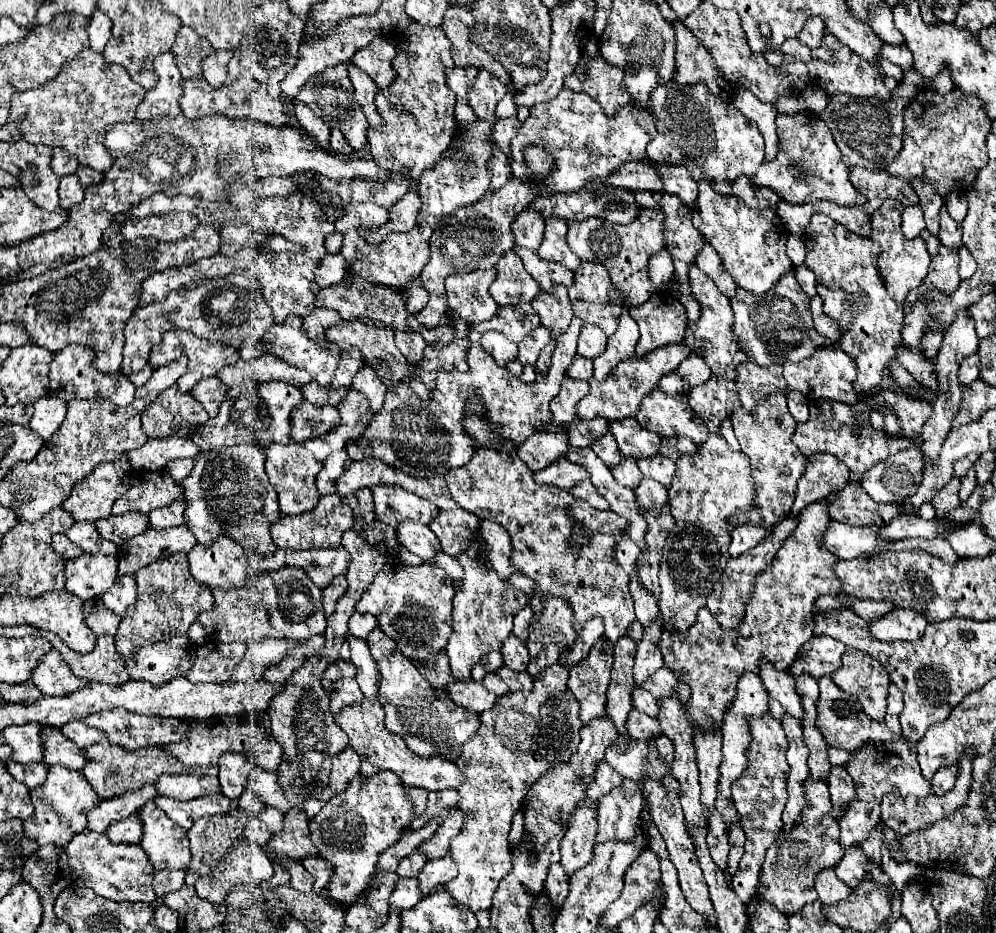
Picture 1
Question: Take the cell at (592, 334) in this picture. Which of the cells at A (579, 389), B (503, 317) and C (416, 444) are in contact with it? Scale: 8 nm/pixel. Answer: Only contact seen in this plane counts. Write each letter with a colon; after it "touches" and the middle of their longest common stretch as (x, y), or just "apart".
A: apart
B: apart
C: touches (577, 339)

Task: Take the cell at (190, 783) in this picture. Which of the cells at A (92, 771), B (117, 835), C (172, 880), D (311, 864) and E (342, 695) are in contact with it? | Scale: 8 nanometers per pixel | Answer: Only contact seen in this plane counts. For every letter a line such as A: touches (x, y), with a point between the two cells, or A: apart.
A: touches (185, 773)
B: apart
C: apart
D: apart
E: apart

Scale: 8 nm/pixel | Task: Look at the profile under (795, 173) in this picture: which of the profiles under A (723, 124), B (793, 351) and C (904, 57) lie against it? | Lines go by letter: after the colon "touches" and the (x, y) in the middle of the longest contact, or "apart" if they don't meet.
A: touches (757, 168)
B: apart
C: apart

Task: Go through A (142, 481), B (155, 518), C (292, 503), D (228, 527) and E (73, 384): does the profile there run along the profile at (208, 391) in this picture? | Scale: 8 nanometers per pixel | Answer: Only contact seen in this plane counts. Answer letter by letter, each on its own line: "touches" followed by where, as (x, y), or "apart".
A: apart
B: apart
C: apart
D: apart
E: apart

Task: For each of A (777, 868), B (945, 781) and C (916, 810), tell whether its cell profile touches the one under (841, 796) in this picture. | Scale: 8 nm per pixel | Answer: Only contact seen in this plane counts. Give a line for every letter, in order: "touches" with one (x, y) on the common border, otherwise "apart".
A: touches (831, 801)
B: apart
C: apart

